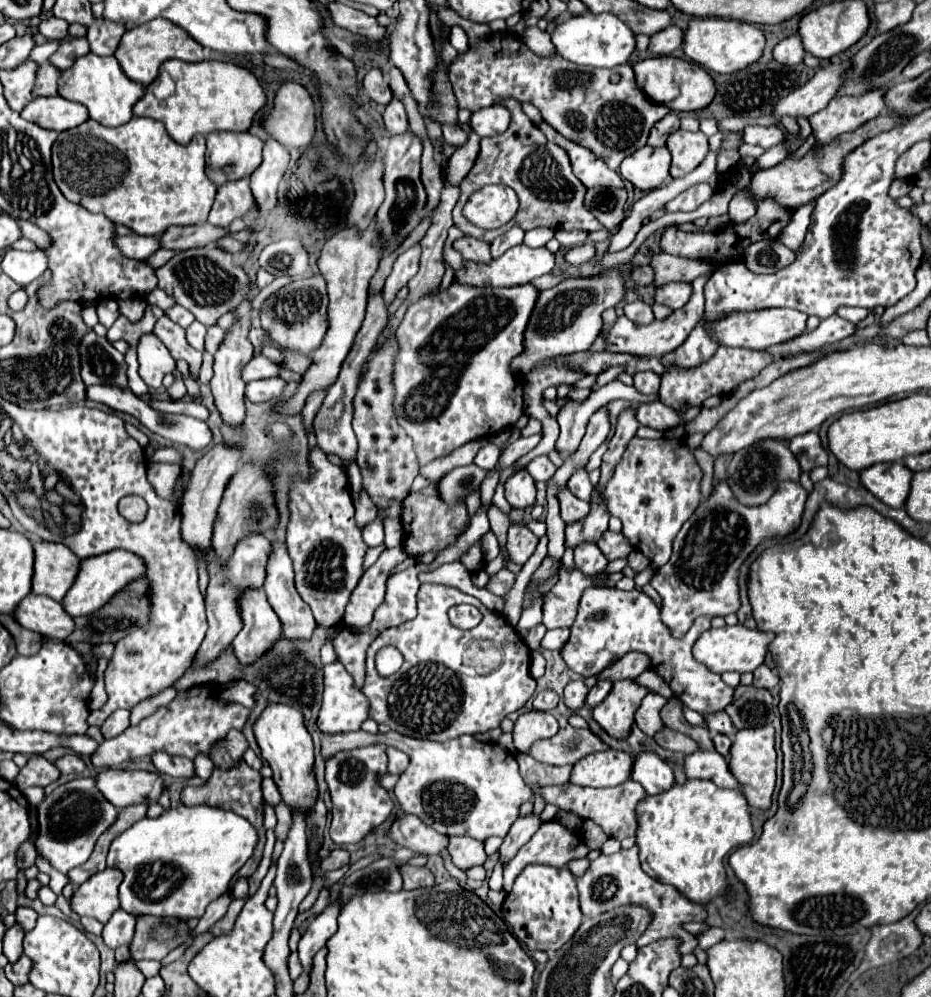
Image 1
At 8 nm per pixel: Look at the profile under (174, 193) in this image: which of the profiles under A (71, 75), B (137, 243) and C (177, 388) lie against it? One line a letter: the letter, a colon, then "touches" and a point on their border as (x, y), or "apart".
A: touches (109, 126)
B: touches (145, 235)
C: apart

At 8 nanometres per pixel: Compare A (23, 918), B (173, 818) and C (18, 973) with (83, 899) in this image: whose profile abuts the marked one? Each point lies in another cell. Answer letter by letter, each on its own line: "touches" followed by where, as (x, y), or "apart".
A: apart
B: touches (119, 884)
C: apart

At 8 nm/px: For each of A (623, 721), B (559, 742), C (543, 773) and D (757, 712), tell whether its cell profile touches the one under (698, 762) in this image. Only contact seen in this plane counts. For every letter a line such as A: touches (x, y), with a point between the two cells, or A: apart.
A: apart
B: apart
C: apart
D: apart

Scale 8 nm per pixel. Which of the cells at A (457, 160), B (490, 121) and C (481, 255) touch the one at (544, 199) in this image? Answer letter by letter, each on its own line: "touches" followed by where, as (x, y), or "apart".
A: touches (473, 164)
B: touches (508, 125)
C: touches (476, 238)

